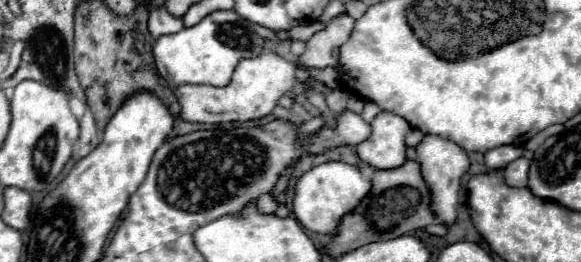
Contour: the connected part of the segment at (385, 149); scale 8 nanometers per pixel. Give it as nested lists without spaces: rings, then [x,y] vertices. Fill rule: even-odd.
[[[382,111],[370,125],[372,137],[356,147],[358,157],[378,171],[400,167],[406,161],[404,137],[412,129],[410,123],[404,117]]]

